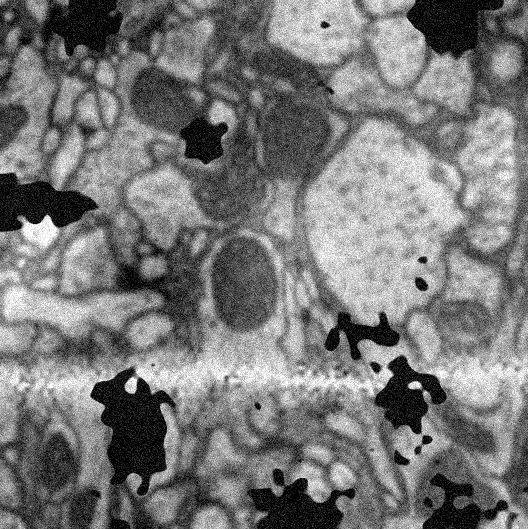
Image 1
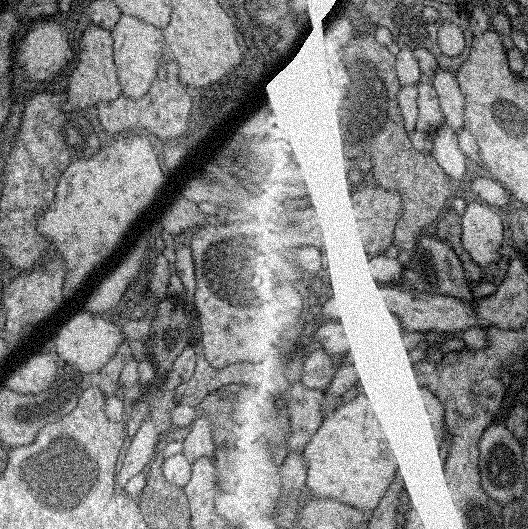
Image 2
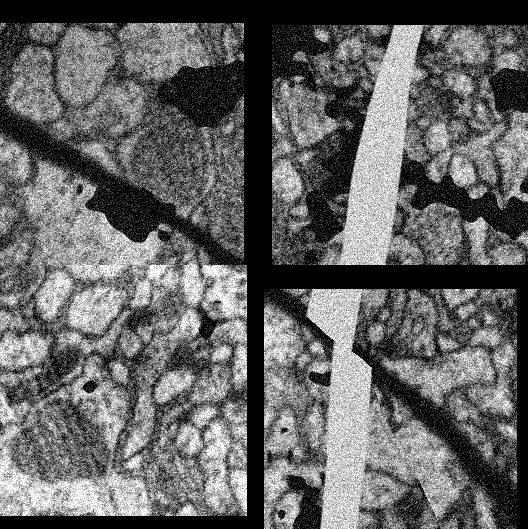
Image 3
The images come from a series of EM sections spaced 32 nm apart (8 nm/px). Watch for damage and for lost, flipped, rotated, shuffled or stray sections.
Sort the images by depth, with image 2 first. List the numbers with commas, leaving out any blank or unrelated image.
2, 1, 3

